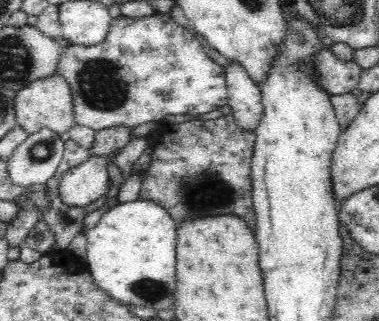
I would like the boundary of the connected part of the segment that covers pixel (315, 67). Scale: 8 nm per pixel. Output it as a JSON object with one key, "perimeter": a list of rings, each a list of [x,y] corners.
{"perimeter":[[[329,48],[318,49],[306,65],[313,75],[313,82],[330,96],[352,93],[363,71],[353,60],[340,60]]]}

